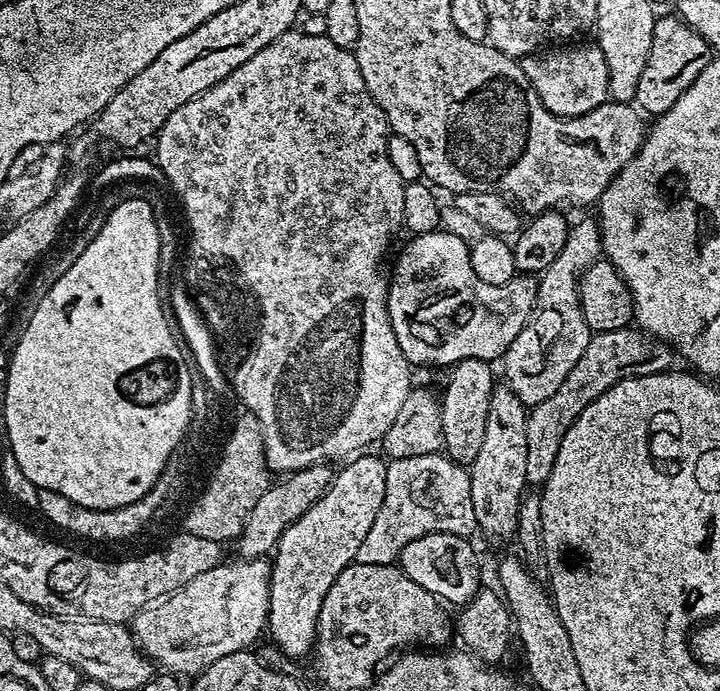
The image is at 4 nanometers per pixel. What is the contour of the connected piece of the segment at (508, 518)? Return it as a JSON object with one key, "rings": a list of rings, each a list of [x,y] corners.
{"rings":[[[507,383],[495,385],[490,394],[490,414],[486,416],[486,438],[478,458],[470,465],[470,495],[479,535],[511,541],[516,534],[520,502],[529,487],[526,478],[526,422],[529,409]]]}

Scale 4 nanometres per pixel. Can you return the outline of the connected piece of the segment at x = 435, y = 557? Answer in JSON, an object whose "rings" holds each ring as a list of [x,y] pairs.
{"rings":[[[430,533],[414,538],[402,546],[398,559],[398,567],[404,571],[422,590],[430,590],[445,605],[463,606],[469,604],[481,591],[480,560],[472,549],[471,539],[458,534]]]}

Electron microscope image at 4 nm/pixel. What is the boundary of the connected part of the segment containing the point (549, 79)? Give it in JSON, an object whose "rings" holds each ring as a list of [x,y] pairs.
{"rings":[[[580,42],[569,43],[572,44],[569,48],[556,48],[553,52],[537,50],[520,60],[526,78],[530,78],[530,86],[534,86],[534,90],[538,90],[538,98],[542,98],[542,106],[555,116],[581,116],[610,100],[610,74],[600,45],[595,42],[576,43]]]}

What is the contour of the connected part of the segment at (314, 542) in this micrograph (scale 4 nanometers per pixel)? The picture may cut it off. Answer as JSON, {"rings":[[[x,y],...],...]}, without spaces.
{"rings":[[[368,454],[349,459],[349,464],[333,475],[322,498],[280,535],[275,546],[270,560],[272,581],[266,632],[288,656],[304,656],[313,651],[324,596],[334,586],[334,578],[355,561],[358,548],[382,507],[387,463],[364,455]]]}

